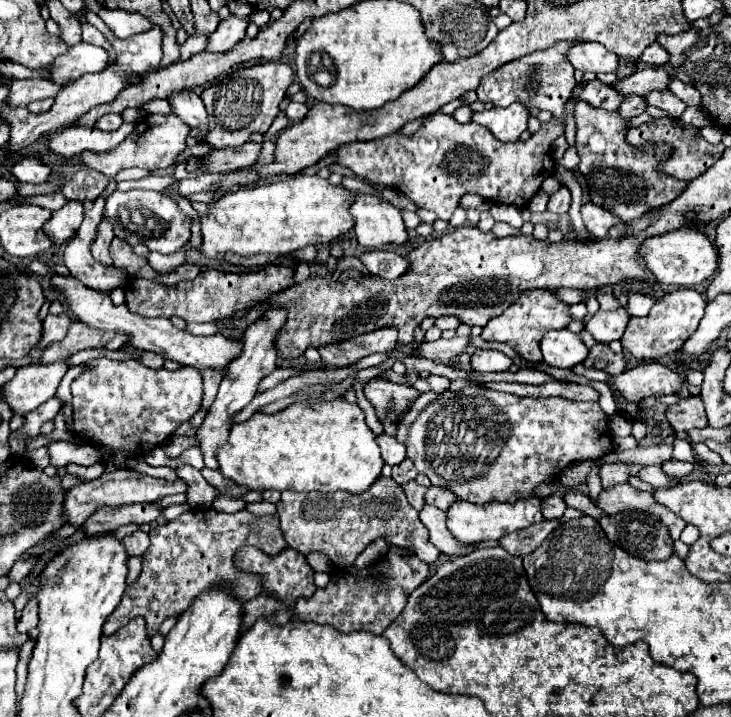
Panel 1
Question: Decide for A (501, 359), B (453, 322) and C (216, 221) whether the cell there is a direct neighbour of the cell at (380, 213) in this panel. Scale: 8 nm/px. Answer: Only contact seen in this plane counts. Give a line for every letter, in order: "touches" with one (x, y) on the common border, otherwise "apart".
A: apart
B: apart
C: touches (351, 213)

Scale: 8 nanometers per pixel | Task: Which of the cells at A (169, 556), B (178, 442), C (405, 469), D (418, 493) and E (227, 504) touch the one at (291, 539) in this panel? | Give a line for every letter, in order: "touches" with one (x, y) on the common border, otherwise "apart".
A: touches (281, 530)
B: apart
C: touches (396, 481)
D: touches (408, 501)
E: apart

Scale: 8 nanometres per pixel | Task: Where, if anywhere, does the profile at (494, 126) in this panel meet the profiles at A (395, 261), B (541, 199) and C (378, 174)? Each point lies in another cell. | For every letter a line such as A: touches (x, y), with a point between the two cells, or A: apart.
A: apart
B: apart
C: touches (492, 133)

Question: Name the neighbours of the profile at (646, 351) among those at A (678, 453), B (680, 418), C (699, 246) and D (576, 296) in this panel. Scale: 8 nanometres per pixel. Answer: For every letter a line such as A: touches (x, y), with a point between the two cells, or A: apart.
A: apart
B: apart
C: touches (686, 287)
D: apart

